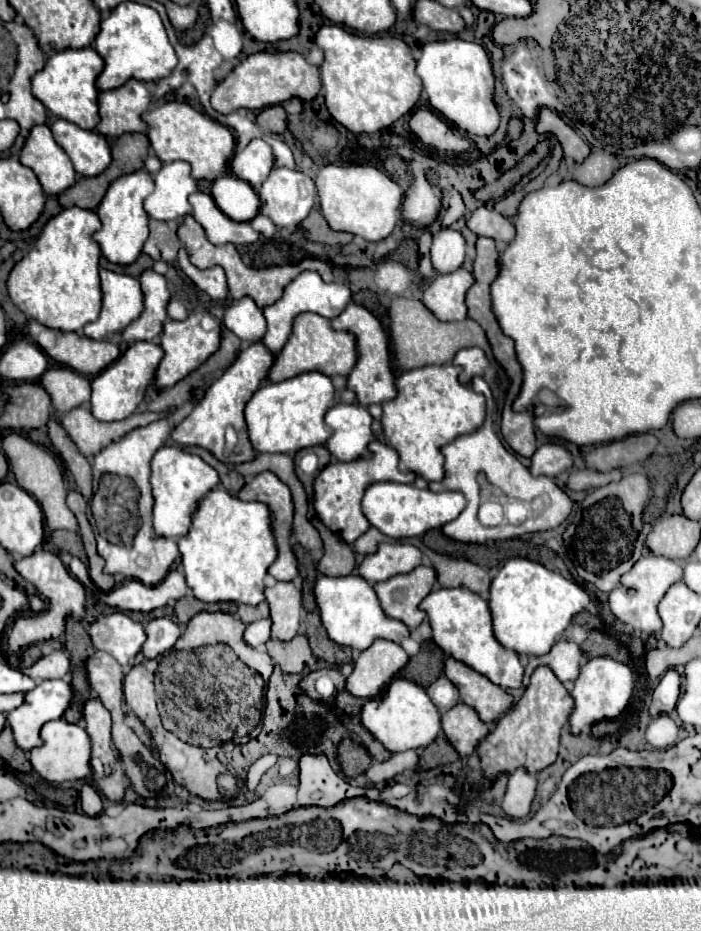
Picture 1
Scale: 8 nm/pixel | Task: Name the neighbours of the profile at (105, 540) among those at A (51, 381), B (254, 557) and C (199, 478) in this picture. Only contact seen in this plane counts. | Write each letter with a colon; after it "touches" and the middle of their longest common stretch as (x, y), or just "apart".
A: apart
B: touches (177, 546)
C: touches (153, 496)

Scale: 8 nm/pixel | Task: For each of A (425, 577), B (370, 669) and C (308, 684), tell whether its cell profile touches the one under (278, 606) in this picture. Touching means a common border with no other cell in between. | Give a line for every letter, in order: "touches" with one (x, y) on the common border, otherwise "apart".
A: apart
B: apart
C: apart

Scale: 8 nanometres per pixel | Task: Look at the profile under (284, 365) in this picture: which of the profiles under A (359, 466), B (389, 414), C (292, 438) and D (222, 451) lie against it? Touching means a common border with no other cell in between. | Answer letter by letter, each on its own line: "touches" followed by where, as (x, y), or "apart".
A: apart
B: apart
C: touches (300, 374)
D: touches (270, 367)

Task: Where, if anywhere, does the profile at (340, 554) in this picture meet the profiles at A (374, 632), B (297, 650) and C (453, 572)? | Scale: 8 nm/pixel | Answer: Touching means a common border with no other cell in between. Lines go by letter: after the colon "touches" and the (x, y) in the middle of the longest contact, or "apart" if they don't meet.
A: touches (336, 576)
B: apart
C: apart

